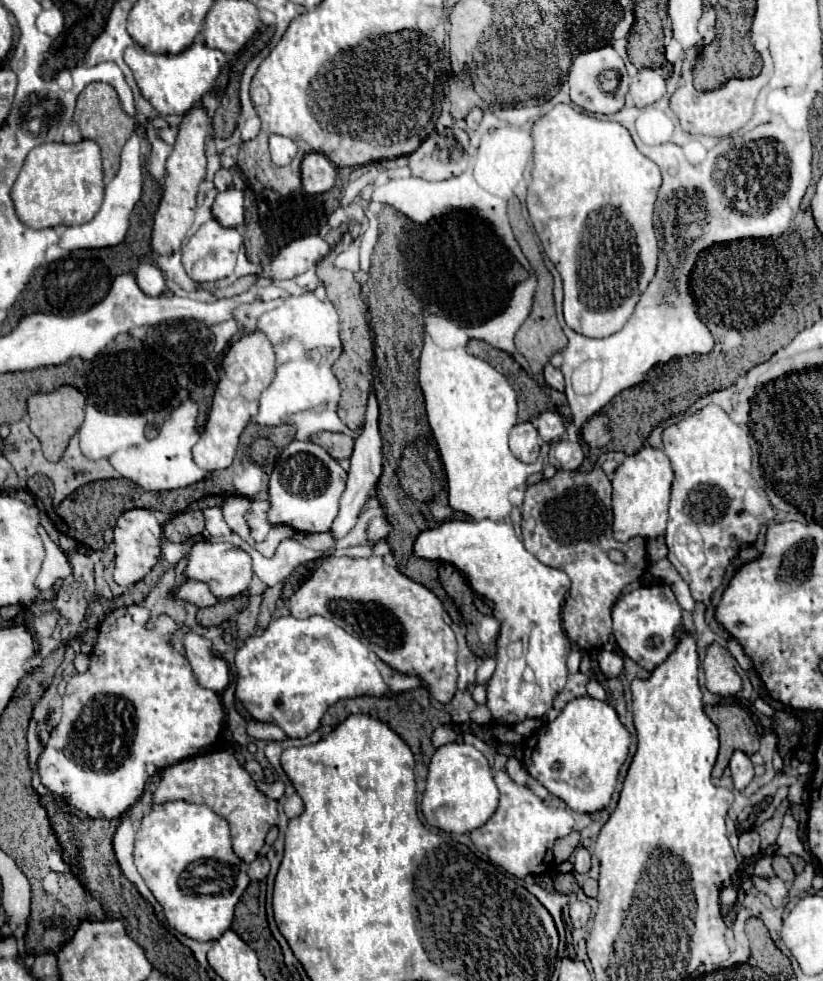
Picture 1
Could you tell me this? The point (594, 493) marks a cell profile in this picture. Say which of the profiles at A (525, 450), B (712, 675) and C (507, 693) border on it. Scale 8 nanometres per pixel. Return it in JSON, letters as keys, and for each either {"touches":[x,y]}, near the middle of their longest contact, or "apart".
{"A":"apart","B":"apart","C":{"touches":[541,561]}}

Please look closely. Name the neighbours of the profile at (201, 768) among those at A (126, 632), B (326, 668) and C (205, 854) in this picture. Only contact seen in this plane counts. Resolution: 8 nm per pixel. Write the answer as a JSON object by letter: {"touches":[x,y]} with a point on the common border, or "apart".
{"A":{"touches":[175,763]},"B":"apart","C":{"touches":[218,815]}}

